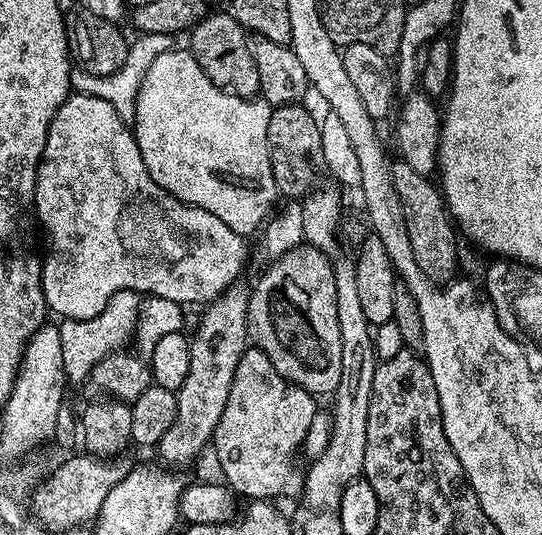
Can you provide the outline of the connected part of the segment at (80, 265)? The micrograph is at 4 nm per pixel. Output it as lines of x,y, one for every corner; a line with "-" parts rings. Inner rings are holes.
76,92
68,95
58,106
54,118
50,122
50,130
46,134
46,146
42,150
40,165
36,171
36,203
35,215
41,229
48,231
48,256
42,260
42,290
44,291
44,303
49,309
57,312
57,317
66,320
89,320
102,310
106,310
106,302
116,292
134,292
166,298
170,302
181,306
188,304
200,304
207,306
213,300
217,300
228,287
241,279
240,271
248,260
248,248
245,237
234,234
222,218
214,218
210,210
202,210
193,204
184,204
178,198
174,198
154,178
150,178
150,170
146,170
146,162
142,162
142,154
138,150
135,131
130,127
129,121
118,116
114,106
103,98
88,96
86,93

